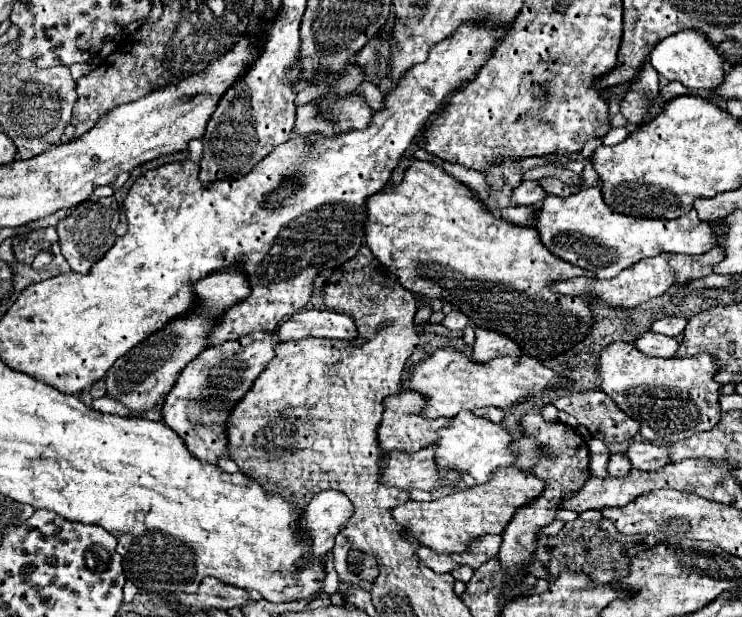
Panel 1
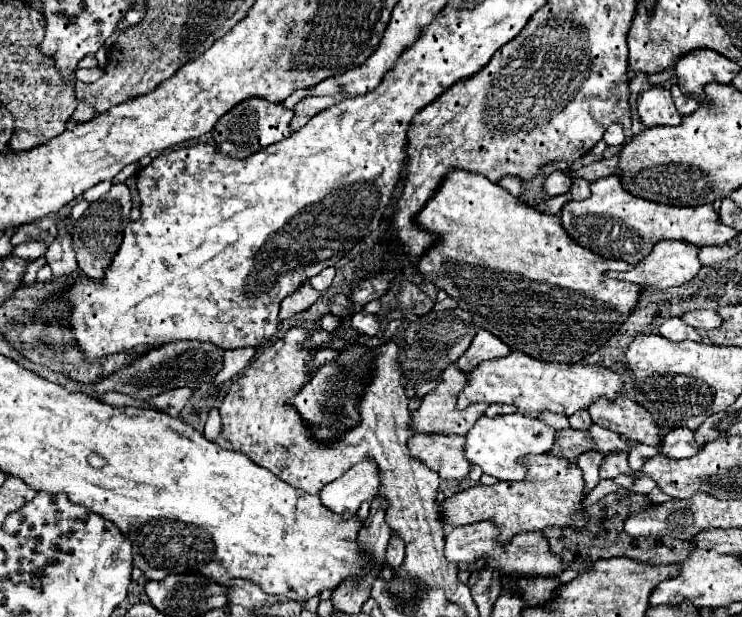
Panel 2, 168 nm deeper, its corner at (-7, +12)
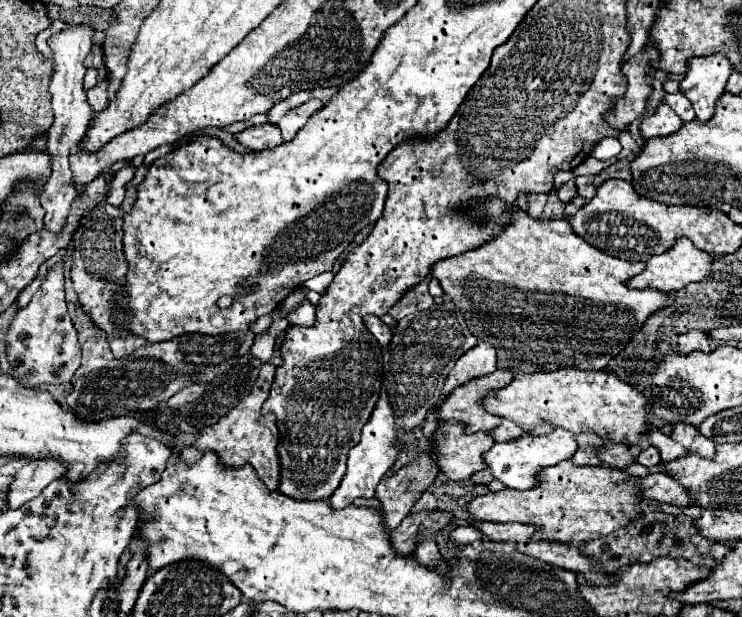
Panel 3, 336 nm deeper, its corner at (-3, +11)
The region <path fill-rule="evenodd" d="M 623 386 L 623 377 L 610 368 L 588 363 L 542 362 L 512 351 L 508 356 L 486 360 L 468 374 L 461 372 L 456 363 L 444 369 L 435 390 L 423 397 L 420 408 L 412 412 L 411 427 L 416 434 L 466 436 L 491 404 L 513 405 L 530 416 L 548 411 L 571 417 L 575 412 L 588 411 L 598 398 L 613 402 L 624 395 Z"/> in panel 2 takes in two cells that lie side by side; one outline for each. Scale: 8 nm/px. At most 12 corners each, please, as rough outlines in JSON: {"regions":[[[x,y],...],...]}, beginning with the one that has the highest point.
{"regions":[[[520,351],[466,376],[457,409],[571,417],[624,395],[623,377]],[[456,363],[412,412],[416,434],[466,436],[488,405],[457,409],[468,377]]]}

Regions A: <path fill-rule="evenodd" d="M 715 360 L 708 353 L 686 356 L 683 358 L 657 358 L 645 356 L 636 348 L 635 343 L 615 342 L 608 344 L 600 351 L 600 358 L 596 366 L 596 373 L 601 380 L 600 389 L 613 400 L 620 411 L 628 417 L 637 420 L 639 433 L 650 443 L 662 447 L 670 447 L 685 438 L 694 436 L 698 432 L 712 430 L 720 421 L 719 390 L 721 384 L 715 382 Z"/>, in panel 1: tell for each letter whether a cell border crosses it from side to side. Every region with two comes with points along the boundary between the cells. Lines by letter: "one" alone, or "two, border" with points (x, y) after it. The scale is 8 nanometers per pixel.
A: one

